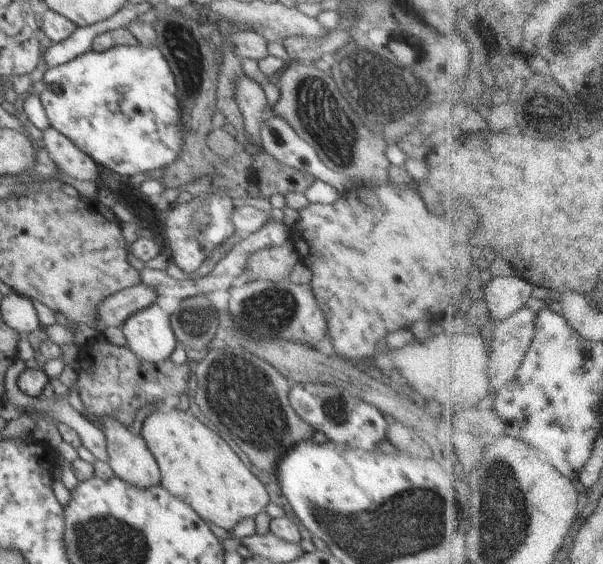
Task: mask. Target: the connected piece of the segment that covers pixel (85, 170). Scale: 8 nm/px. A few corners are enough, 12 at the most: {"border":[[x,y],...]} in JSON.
{"border":[[52,126],[42,140],[57,167],[78,181],[95,181],[98,164]]}

